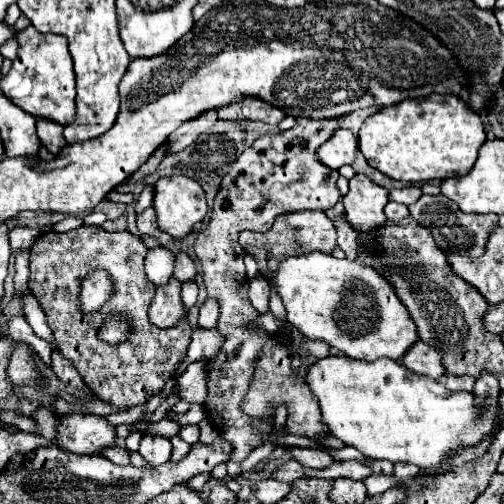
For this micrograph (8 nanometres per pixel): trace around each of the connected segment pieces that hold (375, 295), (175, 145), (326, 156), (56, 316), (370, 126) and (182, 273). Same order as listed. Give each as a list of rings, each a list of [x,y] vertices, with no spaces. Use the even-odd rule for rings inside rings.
[[[324,252],[288,256],[280,262],[278,272],[270,278],[270,286],[282,298],[288,312],[288,322],[296,326],[306,338],[330,344],[334,354],[368,362],[382,356],[398,360],[418,340],[414,322],[410,320],[406,306],[394,294],[394,288],[384,280],[384,276],[378,274],[378,270],[358,264],[356,260],[338,260]]]
[[[206,110],[206,112],[202,112],[202,116],[194,118],[194,120],[186,120],[176,132],[170,134],[170,138],[168,138],[170,152],[178,152],[178,150],[190,146],[204,130],[214,126],[216,120],[218,120],[218,110]]]
[[[338,130],[326,144],[322,144],[322,148],[318,150],[318,158],[338,170],[344,164],[354,164],[358,154],[358,138],[350,132],[350,130]]]
[[[80,226],[66,234],[44,232],[38,236],[34,246],[30,248],[30,282],[28,282],[28,286],[48,318],[48,326],[52,328],[52,338],[58,346],[58,352],[74,364],[74,368],[80,372],[84,384],[98,398],[102,398],[104,402],[108,402],[116,408],[130,408],[130,406],[144,404],[152,394],[160,392],[164,388],[164,382],[184,362],[186,350],[190,344],[190,334],[192,334],[188,322],[182,322],[170,330],[162,330],[148,320],[148,308],[154,298],[154,284],[144,274],[142,260],[144,260],[146,252],[148,252],[148,248],[142,244],[140,236],[134,236],[130,232],[106,232],[98,226]],[[94,268],[106,268],[110,272],[114,286],[116,286],[116,296],[110,304],[106,304],[106,308],[102,308],[102,312],[96,312],[94,316],[82,316],[82,312],[78,312],[78,284],[80,284],[82,276],[86,276],[86,272],[90,272]],[[110,316],[122,316],[122,318],[126,318],[128,324],[132,324],[130,338],[126,342],[108,344],[108,342],[100,340],[100,336],[98,336],[100,326]]]
[[[430,94],[386,106],[366,118],[358,138],[360,152],[370,166],[404,182],[444,180],[468,174],[476,162],[480,146],[486,142],[482,118],[474,116],[474,112],[452,94]]]
[[[180,252],[180,254],[176,256],[174,278],[180,280],[180,282],[184,282],[184,280],[192,280],[192,278],[194,278],[194,270],[196,270],[196,266],[194,266],[192,258],[190,258],[188,254],[182,254],[182,252]]]

